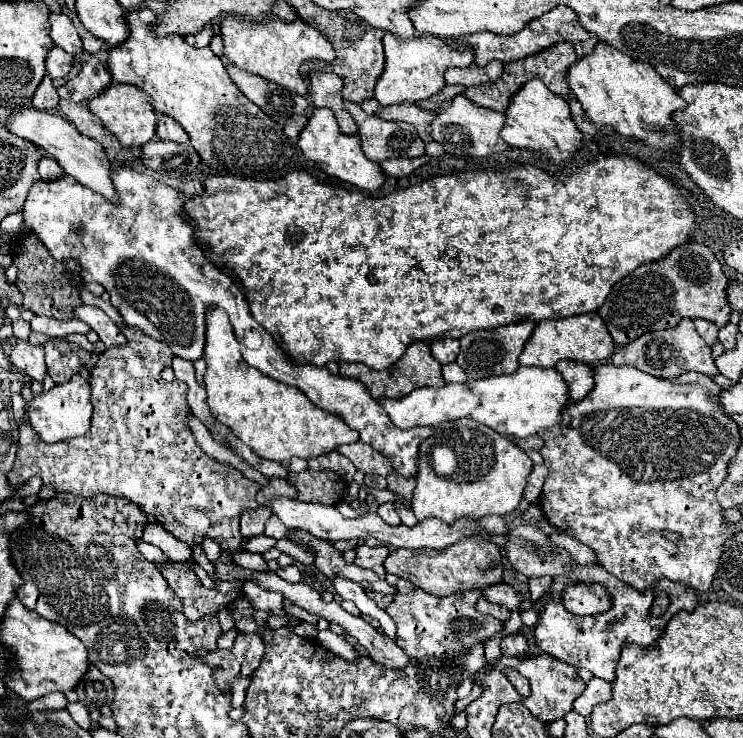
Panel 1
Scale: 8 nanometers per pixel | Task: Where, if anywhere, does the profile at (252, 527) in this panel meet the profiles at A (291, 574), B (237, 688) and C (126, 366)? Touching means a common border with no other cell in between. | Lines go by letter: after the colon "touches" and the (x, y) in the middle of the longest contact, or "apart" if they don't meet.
A: apart
B: apart
C: touches (239, 518)

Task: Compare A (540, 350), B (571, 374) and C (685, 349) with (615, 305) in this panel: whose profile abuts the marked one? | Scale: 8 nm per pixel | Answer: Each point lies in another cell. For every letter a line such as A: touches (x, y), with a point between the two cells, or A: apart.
A: touches (607, 328)
B: apart
C: touches (656, 330)

